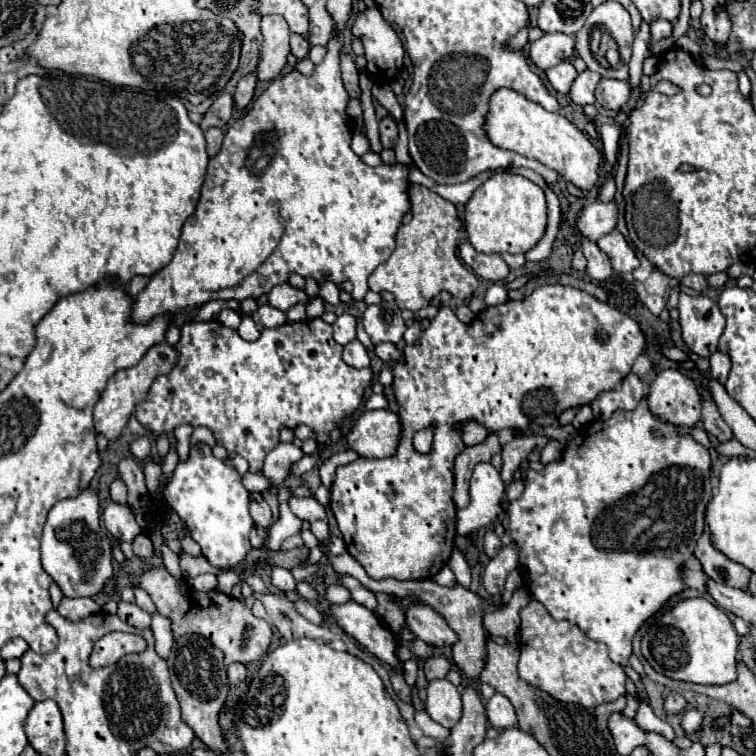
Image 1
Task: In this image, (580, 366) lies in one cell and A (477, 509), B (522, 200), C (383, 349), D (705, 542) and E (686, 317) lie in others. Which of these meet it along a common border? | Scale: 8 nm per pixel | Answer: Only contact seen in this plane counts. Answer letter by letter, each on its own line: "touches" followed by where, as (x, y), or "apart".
A: touches (455, 522)
B: apart
C: touches (404, 357)
D: apart
E: apart

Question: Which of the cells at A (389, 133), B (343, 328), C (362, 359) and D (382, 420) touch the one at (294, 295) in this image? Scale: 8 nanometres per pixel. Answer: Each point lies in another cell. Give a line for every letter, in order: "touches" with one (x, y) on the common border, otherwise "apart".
A: apart
B: apart
C: apart
D: apart

